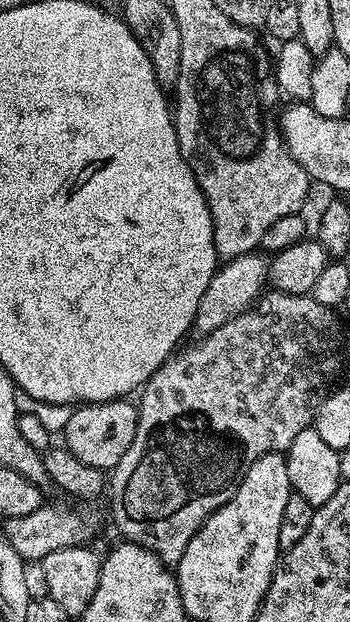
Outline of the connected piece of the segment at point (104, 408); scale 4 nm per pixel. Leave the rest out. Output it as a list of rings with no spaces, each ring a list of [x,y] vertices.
[[[128,398],[77,405],[73,407],[71,421],[67,421],[65,426],[63,446],[75,457],[79,457],[83,465],[91,465],[95,469],[109,473],[115,465],[119,465],[119,461],[123,461],[123,453],[131,449],[131,441],[135,441],[136,428],[137,403]]]

